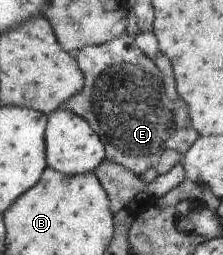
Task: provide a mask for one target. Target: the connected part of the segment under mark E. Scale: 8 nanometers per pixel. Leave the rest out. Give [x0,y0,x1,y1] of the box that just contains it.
[61,32,198,176]

